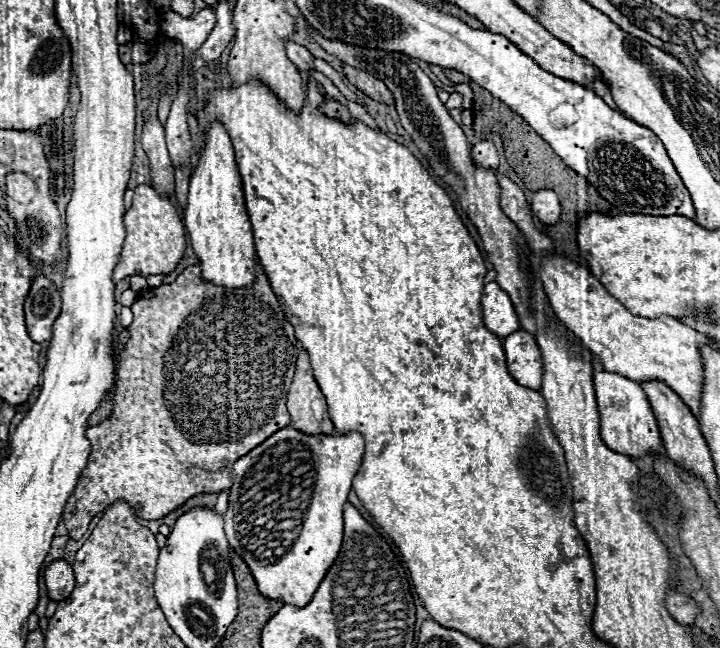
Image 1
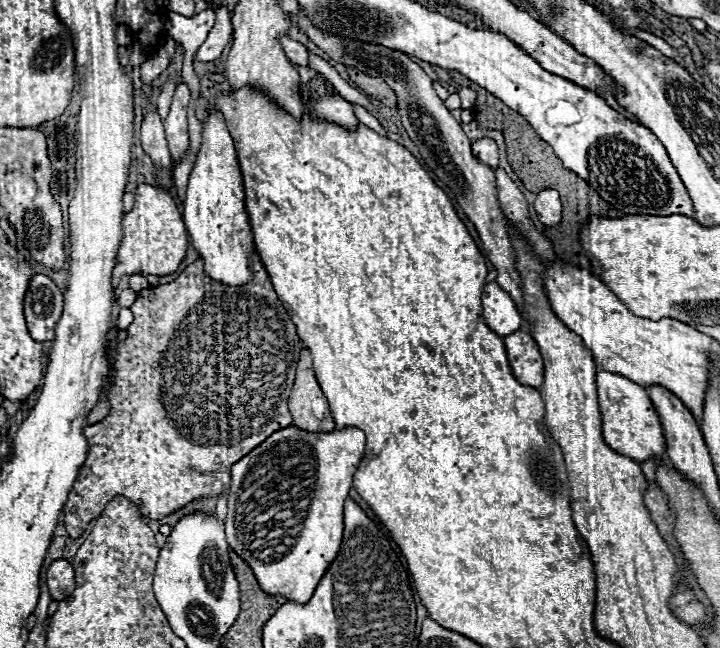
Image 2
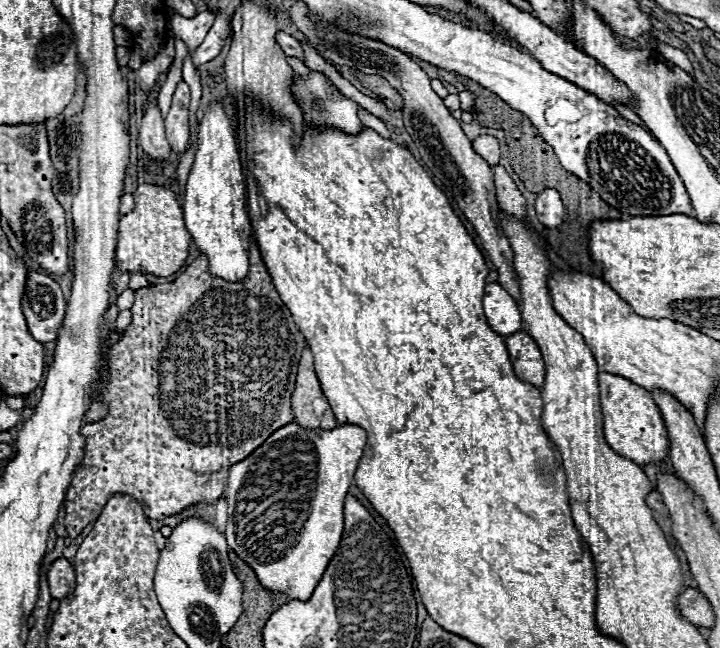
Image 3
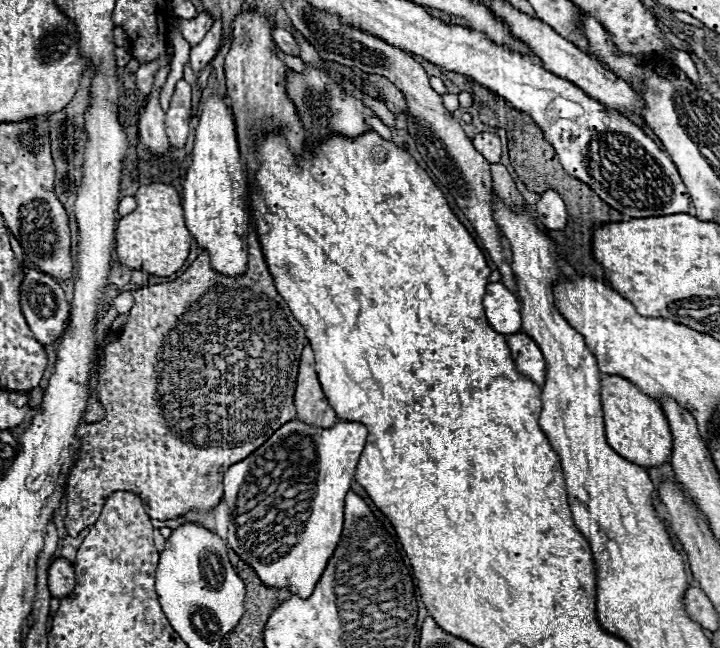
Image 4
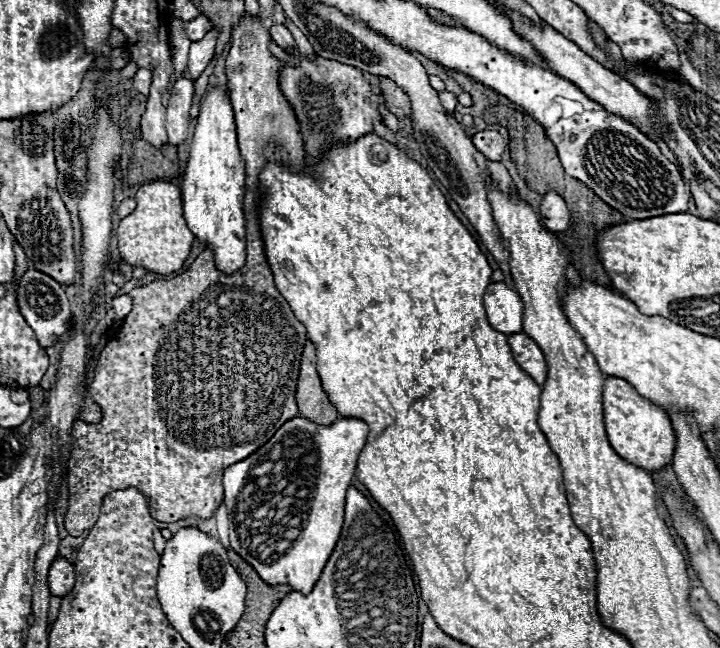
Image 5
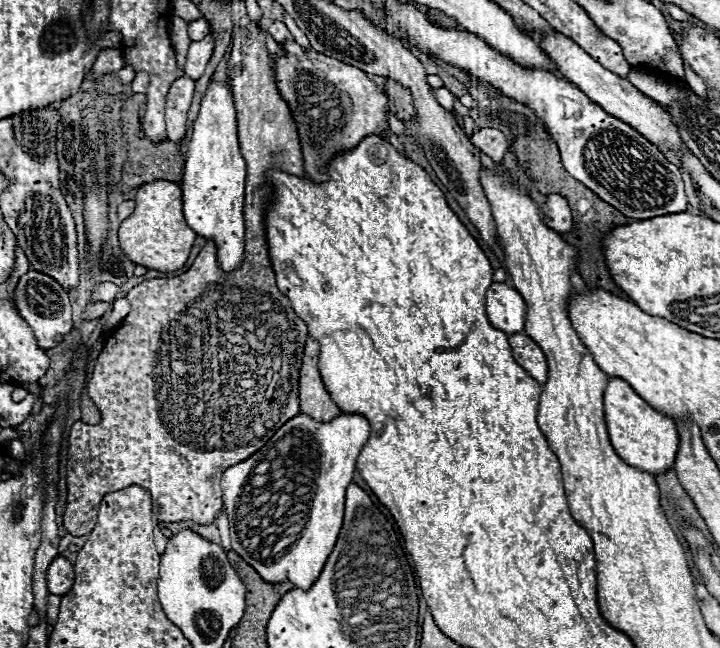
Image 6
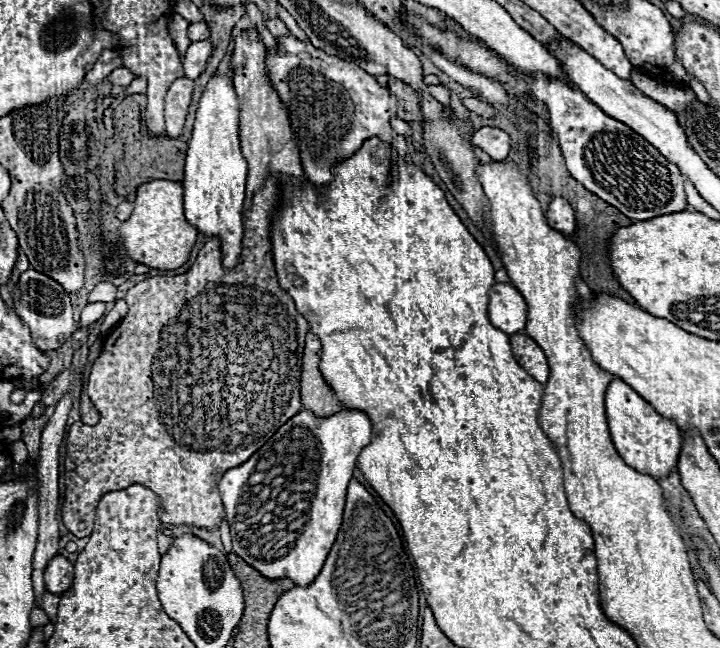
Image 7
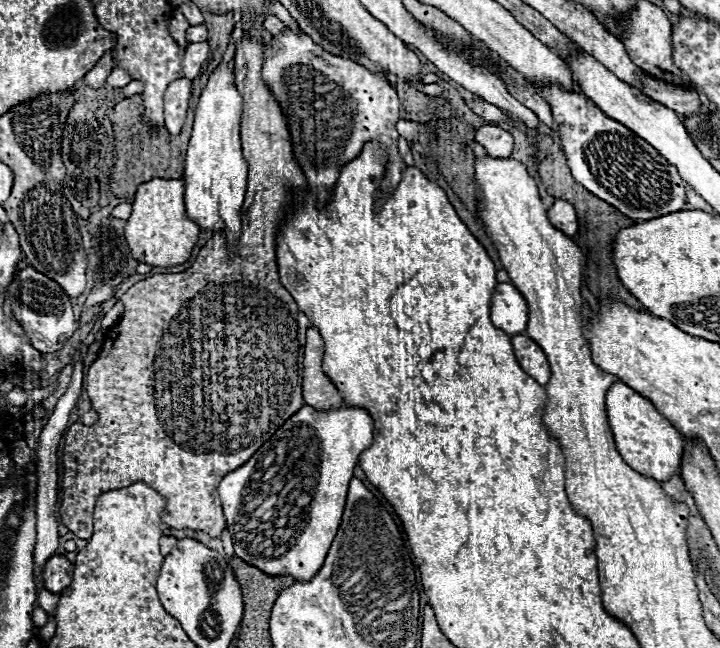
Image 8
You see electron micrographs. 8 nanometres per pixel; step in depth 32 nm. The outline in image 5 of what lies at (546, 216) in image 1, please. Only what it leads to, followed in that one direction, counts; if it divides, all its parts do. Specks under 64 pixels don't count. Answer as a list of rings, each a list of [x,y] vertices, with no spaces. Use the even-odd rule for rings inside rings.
[[[546,192],[538,206],[538,218],[548,230],[564,232],[570,224],[570,212],[566,208],[564,198],[556,192]]]

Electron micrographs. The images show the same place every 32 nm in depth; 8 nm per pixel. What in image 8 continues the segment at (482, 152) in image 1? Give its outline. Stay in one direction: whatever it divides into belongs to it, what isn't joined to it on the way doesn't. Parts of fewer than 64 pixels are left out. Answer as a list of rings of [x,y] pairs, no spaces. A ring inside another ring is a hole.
[[[482,126],[476,130],[474,134],[474,140],[484,146],[486,154],[492,156],[492,158],[508,158],[510,152],[512,152],[512,146],[514,146],[514,140],[512,136],[498,128],[498,126]]]

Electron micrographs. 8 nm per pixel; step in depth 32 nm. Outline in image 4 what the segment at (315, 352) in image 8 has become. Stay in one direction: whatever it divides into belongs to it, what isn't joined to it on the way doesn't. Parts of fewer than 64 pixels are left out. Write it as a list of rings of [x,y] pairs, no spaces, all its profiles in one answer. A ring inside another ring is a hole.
[[[310,346],[304,348],[300,358],[298,380],[294,390],[294,406],[296,406],[296,420],[304,424],[328,428],[338,422],[314,372],[314,354]]]

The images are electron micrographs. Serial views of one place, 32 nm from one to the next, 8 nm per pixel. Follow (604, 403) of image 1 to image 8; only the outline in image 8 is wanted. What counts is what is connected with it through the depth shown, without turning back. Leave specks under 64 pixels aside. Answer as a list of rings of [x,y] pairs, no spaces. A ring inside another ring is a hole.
[[[614,382],[606,394],[606,410],[616,448],[630,468],[654,478],[656,482],[668,480],[670,476],[678,474],[684,450],[682,434],[652,406],[650,400],[640,396],[624,382]]]

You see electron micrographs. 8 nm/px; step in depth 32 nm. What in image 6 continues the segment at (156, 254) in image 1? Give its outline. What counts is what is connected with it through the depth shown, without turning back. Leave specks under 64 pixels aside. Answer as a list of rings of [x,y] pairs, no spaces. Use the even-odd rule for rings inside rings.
[[[166,180],[142,184],[136,192],[134,212],[122,220],[118,228],[118,240],[126,258],[136,266],[146,266],[148,270],[156,272],[174,272],[182,268],[190,256],[196,234],[184,220],[180,186]]]

